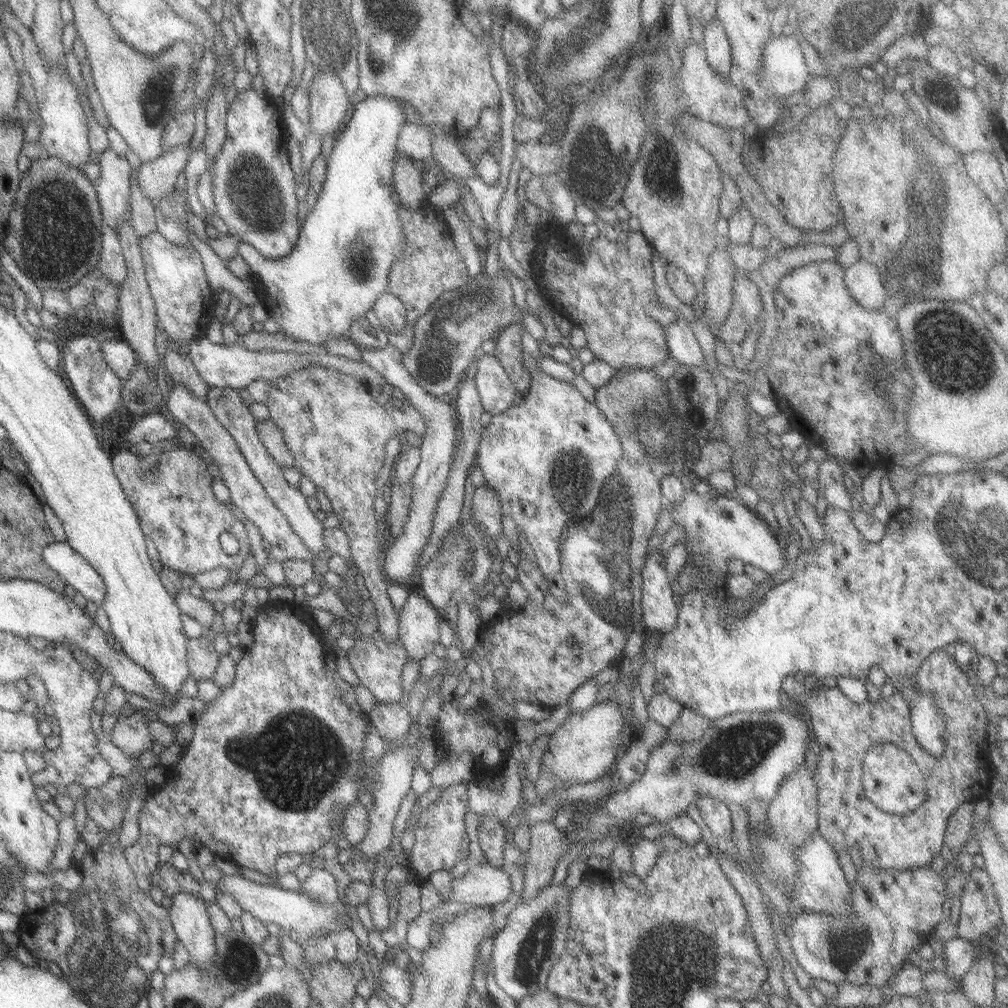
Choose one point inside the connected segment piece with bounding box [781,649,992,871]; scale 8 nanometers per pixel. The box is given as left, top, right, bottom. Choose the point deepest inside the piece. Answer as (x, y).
(853, 826)

